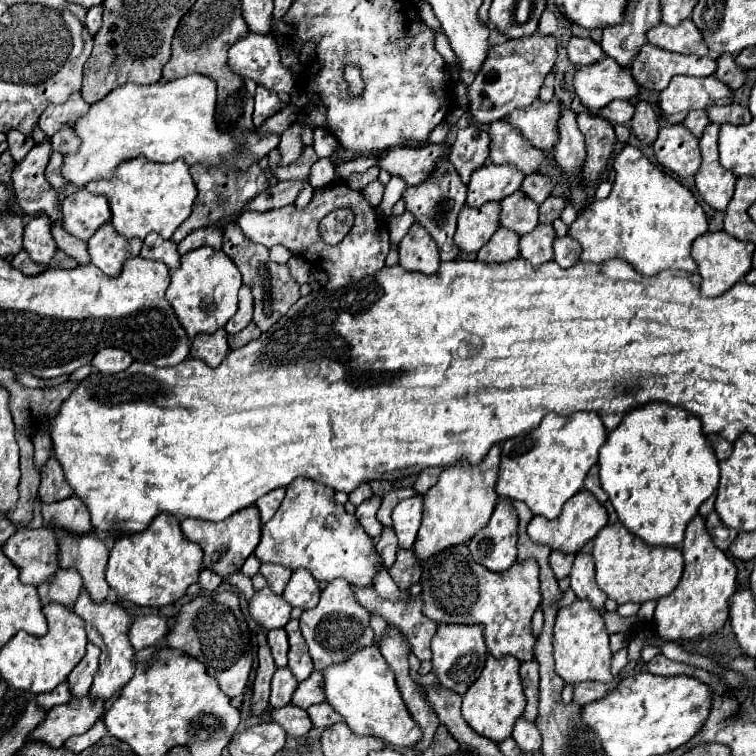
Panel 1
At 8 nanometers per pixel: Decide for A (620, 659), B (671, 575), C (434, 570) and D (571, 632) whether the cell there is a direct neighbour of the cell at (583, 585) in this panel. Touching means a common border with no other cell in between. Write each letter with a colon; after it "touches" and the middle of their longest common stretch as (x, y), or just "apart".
A: apart
B: touches (595, 577)
C: apart
D: touches (588, 603)

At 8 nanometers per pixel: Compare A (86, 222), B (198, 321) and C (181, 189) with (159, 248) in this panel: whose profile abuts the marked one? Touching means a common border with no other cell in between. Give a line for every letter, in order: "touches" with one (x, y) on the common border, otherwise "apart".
A: apart
B: touches (179, 263)
C: touches (156, 233)

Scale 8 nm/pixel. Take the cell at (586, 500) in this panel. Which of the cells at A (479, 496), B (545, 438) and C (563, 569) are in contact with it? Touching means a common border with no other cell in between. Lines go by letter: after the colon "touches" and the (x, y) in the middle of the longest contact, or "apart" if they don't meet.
A: apart
B: touches (567, 499)
C: touches (562, 552)

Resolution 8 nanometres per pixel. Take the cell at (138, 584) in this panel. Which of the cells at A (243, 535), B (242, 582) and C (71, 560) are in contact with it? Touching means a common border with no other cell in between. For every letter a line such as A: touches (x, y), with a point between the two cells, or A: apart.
A: touches (192, 541)
B: apart
C: touches (105, 573)

